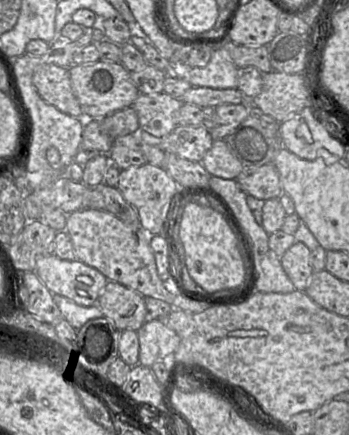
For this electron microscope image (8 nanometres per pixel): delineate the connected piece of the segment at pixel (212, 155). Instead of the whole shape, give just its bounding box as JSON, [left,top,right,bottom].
[201,139,243,179]

